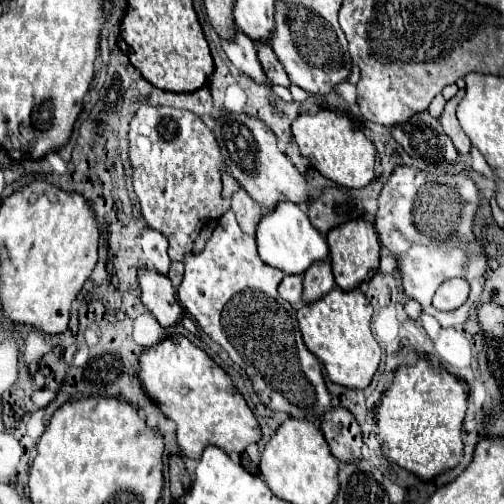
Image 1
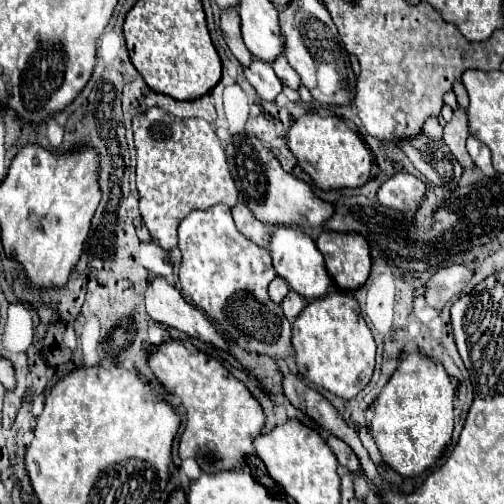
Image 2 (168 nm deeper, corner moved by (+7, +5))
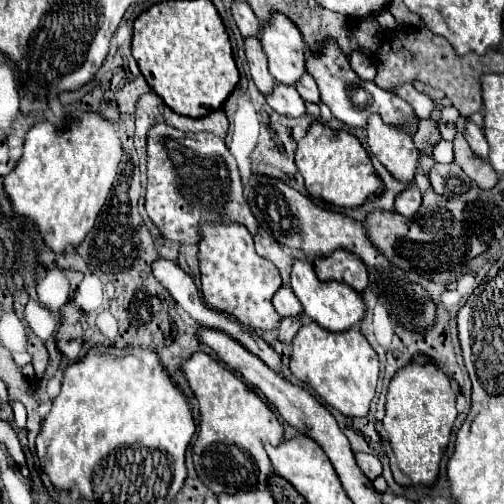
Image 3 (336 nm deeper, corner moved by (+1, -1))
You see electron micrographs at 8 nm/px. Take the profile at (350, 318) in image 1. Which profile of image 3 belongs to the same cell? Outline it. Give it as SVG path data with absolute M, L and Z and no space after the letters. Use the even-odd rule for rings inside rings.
M308 320L292 340L290 372L314 388L318 396L344 416L366 416L376 394L378 382L378 354L368 344L364 334L356 328L346 332L324 332L322 326Z

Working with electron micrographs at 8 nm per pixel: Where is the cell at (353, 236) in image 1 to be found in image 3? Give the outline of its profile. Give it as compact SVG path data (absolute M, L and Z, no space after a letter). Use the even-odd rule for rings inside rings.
M334 250L328 256L314 260L314 270L320 280L344 282L356 292L362 292L368 286L368 268L366 264L348 250Z

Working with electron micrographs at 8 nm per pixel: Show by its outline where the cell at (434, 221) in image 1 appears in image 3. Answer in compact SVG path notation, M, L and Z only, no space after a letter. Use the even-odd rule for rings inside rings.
M406 188L402 190L398 196L396 196L396 202L394 202L394 210L402 216L414 216L414 212L418 212L422 204L422 194L418 188Z

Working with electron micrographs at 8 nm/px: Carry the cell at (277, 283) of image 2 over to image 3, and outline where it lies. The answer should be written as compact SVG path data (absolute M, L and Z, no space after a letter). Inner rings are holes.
M288 286L278 288L278 292L276 292L276 294L274 294L274 298L272 298L272 304L274 304L276 312L278 312L282 318L302 314L302 306L298 304L298 300L296 300L294 292L292 292Z

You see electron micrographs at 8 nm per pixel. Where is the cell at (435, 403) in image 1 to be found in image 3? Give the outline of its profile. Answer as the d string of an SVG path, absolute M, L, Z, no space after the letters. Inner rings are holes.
M410 362L394 374L386 394L386 416L382 424L390 444L390 468L400 486L432 486L436 482L440 460L448 446L456 416L458 410L452 382L438 366Z

